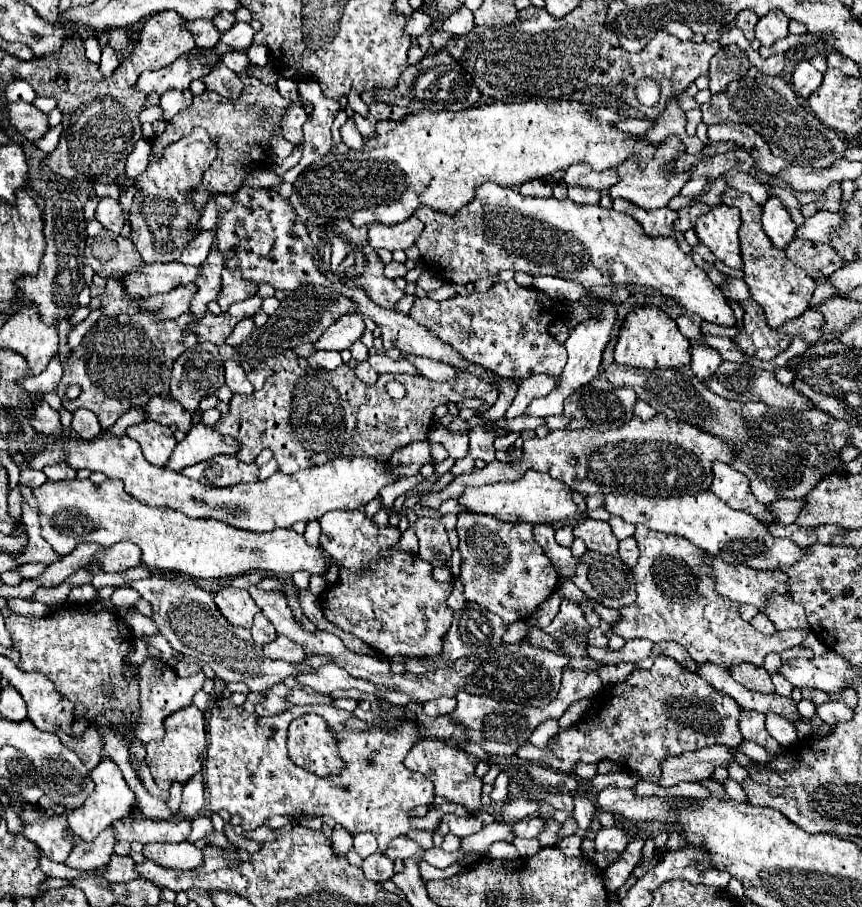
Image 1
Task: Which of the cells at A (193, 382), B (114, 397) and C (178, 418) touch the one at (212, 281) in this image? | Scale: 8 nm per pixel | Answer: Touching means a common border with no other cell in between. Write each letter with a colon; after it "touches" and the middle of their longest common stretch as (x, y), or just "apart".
A: apart
B: touches (197, 318)
C: apart

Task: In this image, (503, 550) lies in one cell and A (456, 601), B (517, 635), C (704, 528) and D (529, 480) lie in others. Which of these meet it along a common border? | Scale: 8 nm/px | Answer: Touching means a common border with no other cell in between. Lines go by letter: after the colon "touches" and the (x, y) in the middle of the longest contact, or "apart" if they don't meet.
A: touches (463, 589)
B: touches (518, 620)
C: apart
D: touches (500, 518)

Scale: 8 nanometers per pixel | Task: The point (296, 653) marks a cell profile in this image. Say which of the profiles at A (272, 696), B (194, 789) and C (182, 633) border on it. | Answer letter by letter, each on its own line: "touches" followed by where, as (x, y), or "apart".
A: apart
B: apart
C: touches (274, 659)

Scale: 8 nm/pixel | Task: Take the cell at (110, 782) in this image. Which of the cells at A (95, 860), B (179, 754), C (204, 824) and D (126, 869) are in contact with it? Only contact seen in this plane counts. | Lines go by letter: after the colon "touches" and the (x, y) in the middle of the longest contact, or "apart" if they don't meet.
A: touches (95, 837)
B: apart
C: apart
D: apart

